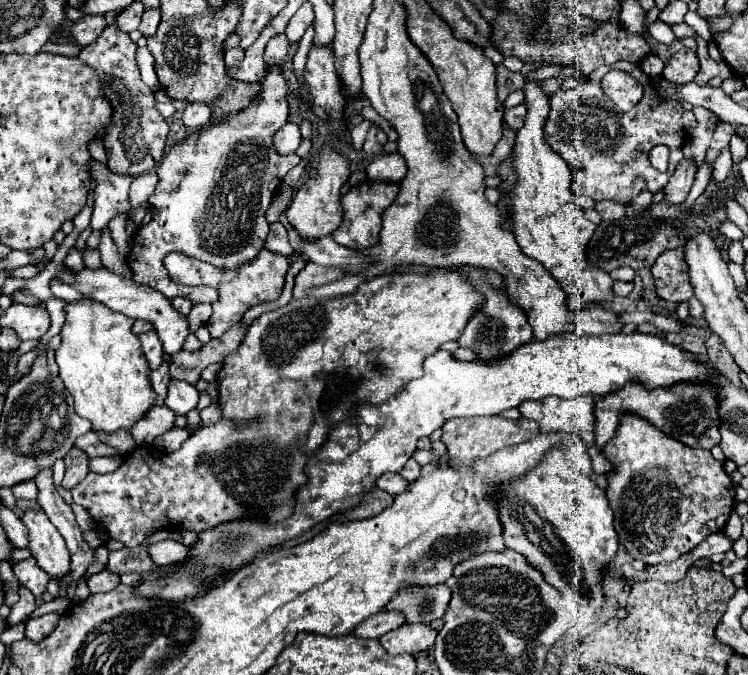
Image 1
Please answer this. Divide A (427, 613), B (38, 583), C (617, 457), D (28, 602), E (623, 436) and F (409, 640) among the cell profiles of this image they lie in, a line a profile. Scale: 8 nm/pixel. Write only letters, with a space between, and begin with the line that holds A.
A
B
C E
D
F

